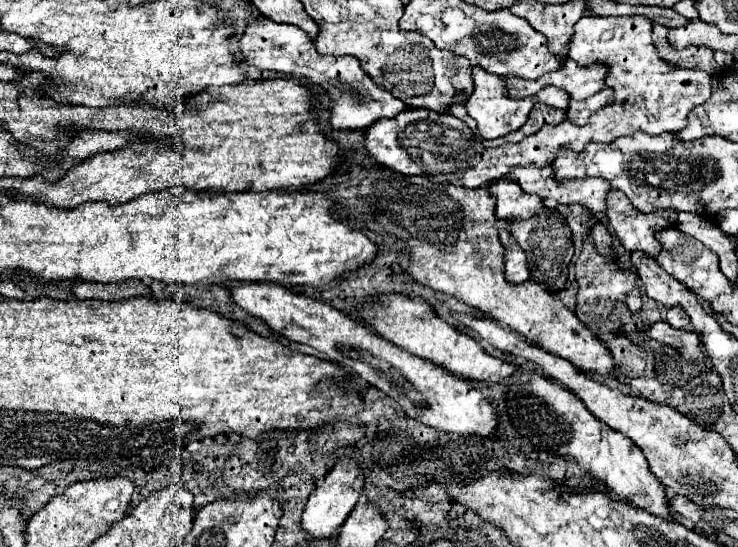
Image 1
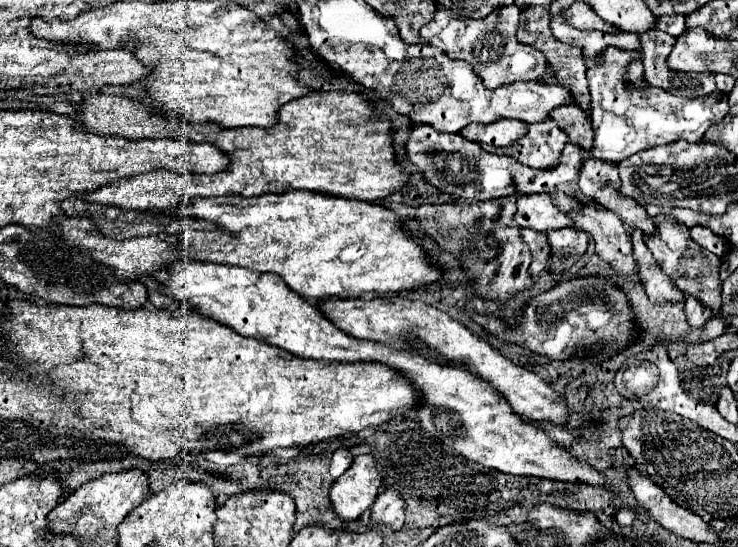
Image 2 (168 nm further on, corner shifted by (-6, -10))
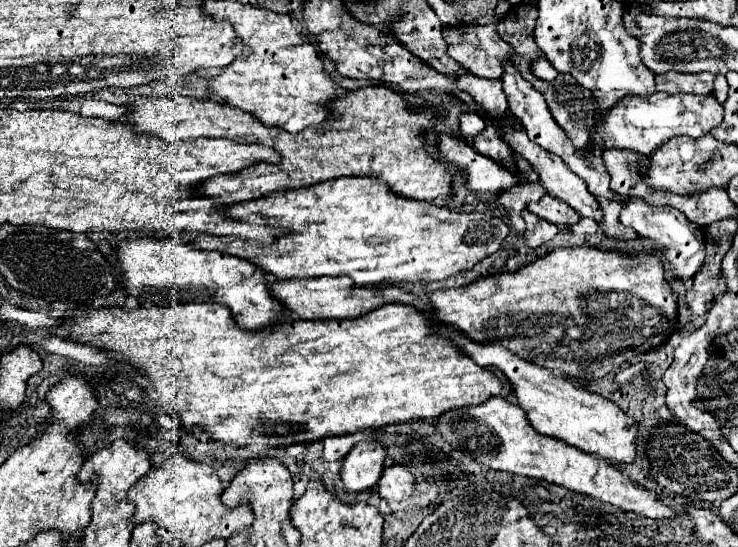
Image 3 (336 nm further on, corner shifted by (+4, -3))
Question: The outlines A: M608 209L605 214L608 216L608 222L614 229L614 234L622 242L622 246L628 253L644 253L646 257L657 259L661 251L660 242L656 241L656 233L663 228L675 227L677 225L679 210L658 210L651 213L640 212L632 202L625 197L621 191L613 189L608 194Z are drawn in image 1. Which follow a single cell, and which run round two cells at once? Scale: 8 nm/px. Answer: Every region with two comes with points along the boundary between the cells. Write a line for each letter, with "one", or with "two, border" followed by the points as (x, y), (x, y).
A: one

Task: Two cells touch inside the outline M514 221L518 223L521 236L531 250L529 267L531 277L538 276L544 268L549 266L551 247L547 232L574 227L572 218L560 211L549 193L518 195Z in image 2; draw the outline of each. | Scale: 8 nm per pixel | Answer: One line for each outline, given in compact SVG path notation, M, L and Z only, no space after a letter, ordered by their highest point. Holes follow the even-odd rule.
M549 193L518 195L514 221L518 223L520 229L531 228L544 233L559 228L574 227L572 218L560 211Z
M524 228L521 229L521 236L531 250L529 273L531 277L538 276L544 268L549 266L551 258L551 247L547 239L547 233Z

